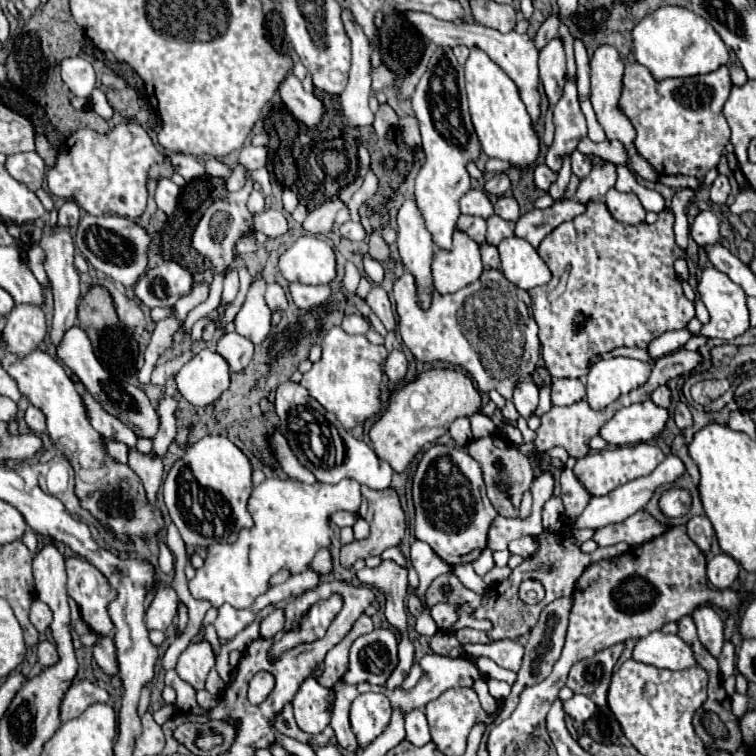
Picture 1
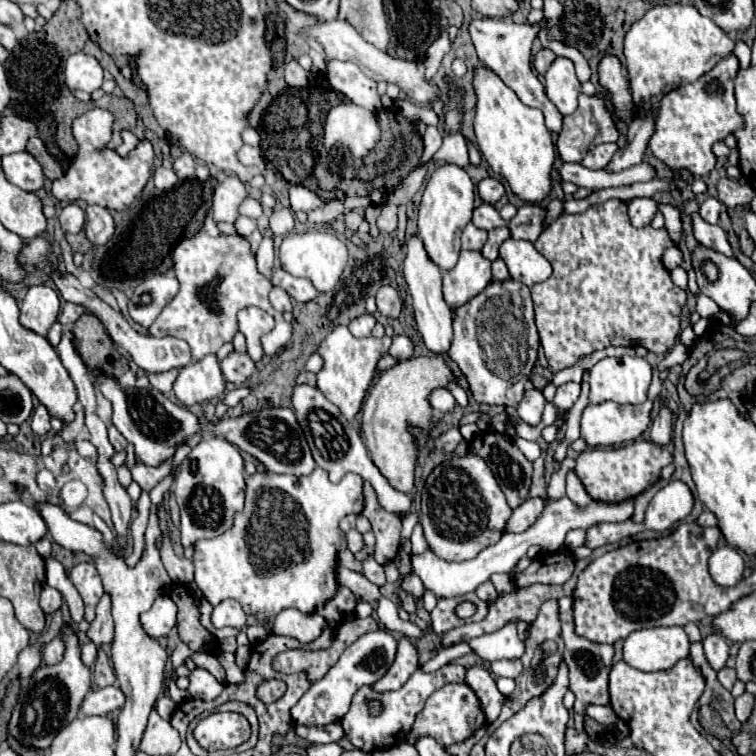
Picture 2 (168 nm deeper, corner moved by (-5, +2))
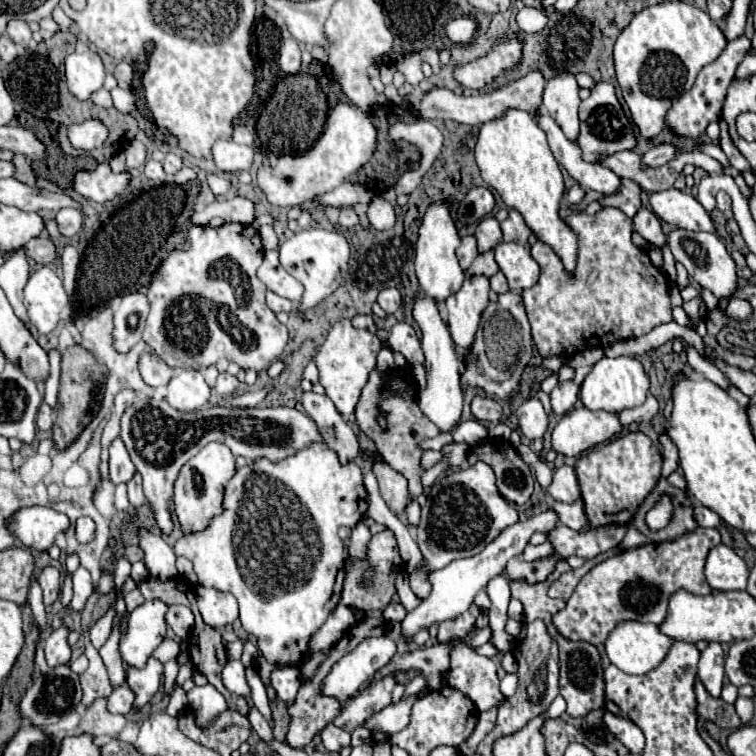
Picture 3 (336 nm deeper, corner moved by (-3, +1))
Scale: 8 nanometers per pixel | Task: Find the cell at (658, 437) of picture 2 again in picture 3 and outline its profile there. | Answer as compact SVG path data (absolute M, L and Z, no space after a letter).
M667 431L659 435L659 443L661 443L661 453L663 453L663 477L667 477L671 471L677 469L677 447L669 439Z

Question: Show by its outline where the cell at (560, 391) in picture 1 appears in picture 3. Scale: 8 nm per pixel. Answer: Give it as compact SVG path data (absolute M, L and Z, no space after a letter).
M563 381L551 391L551 407L553 413L565 415L569 413L579 399L579 387L573 381Z

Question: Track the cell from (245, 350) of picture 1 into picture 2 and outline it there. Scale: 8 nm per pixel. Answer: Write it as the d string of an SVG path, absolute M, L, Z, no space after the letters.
M231 352L223 362L221 362L221 372L225 382L231 382L235 386L241 386L249 380L249 376L255 372L255 364L251 362L249 354L239 354Z

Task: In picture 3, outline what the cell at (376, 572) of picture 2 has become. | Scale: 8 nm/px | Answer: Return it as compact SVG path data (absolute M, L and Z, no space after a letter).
M357 523L351 531L351 539L349 539L349 555L355 559L365 559L367 557L367 545L371 541L371 533L367 529L367 525Z

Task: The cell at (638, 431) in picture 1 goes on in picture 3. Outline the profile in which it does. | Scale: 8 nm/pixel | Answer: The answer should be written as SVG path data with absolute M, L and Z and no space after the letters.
M585 407L573 409L553 429L553 449L565 457L577 457L585 449L591 449L613 435L621 433L623 425L617 413L589 411Z

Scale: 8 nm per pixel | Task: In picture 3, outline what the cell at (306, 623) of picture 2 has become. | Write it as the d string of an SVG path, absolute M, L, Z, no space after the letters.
M339 603L333 609L333 613L327 617L323 627L317 633L313 633L313 637L309 641L309 653L319 653L325 649L331 649L345 635L345 629L349 629L353 623L355 623L353 609Z

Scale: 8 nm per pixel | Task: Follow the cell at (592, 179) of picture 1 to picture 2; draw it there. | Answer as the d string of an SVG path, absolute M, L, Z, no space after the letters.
M663 4L647 10L645 16L637 20L625 34L623 54L625 54L625 68L629 74L629 88L633 96L633 120L629 124L625 148L617 150L617 154L613 156L613 160L605 170L621 172L629 166L643 162L649 138L653 136L655 130L655 112L659 108L659 100L667 92L701 78L717 62L727 58L733 52L733 46L735 42L729 38L729 34L725 34L711 18L701 16L695 6Z

